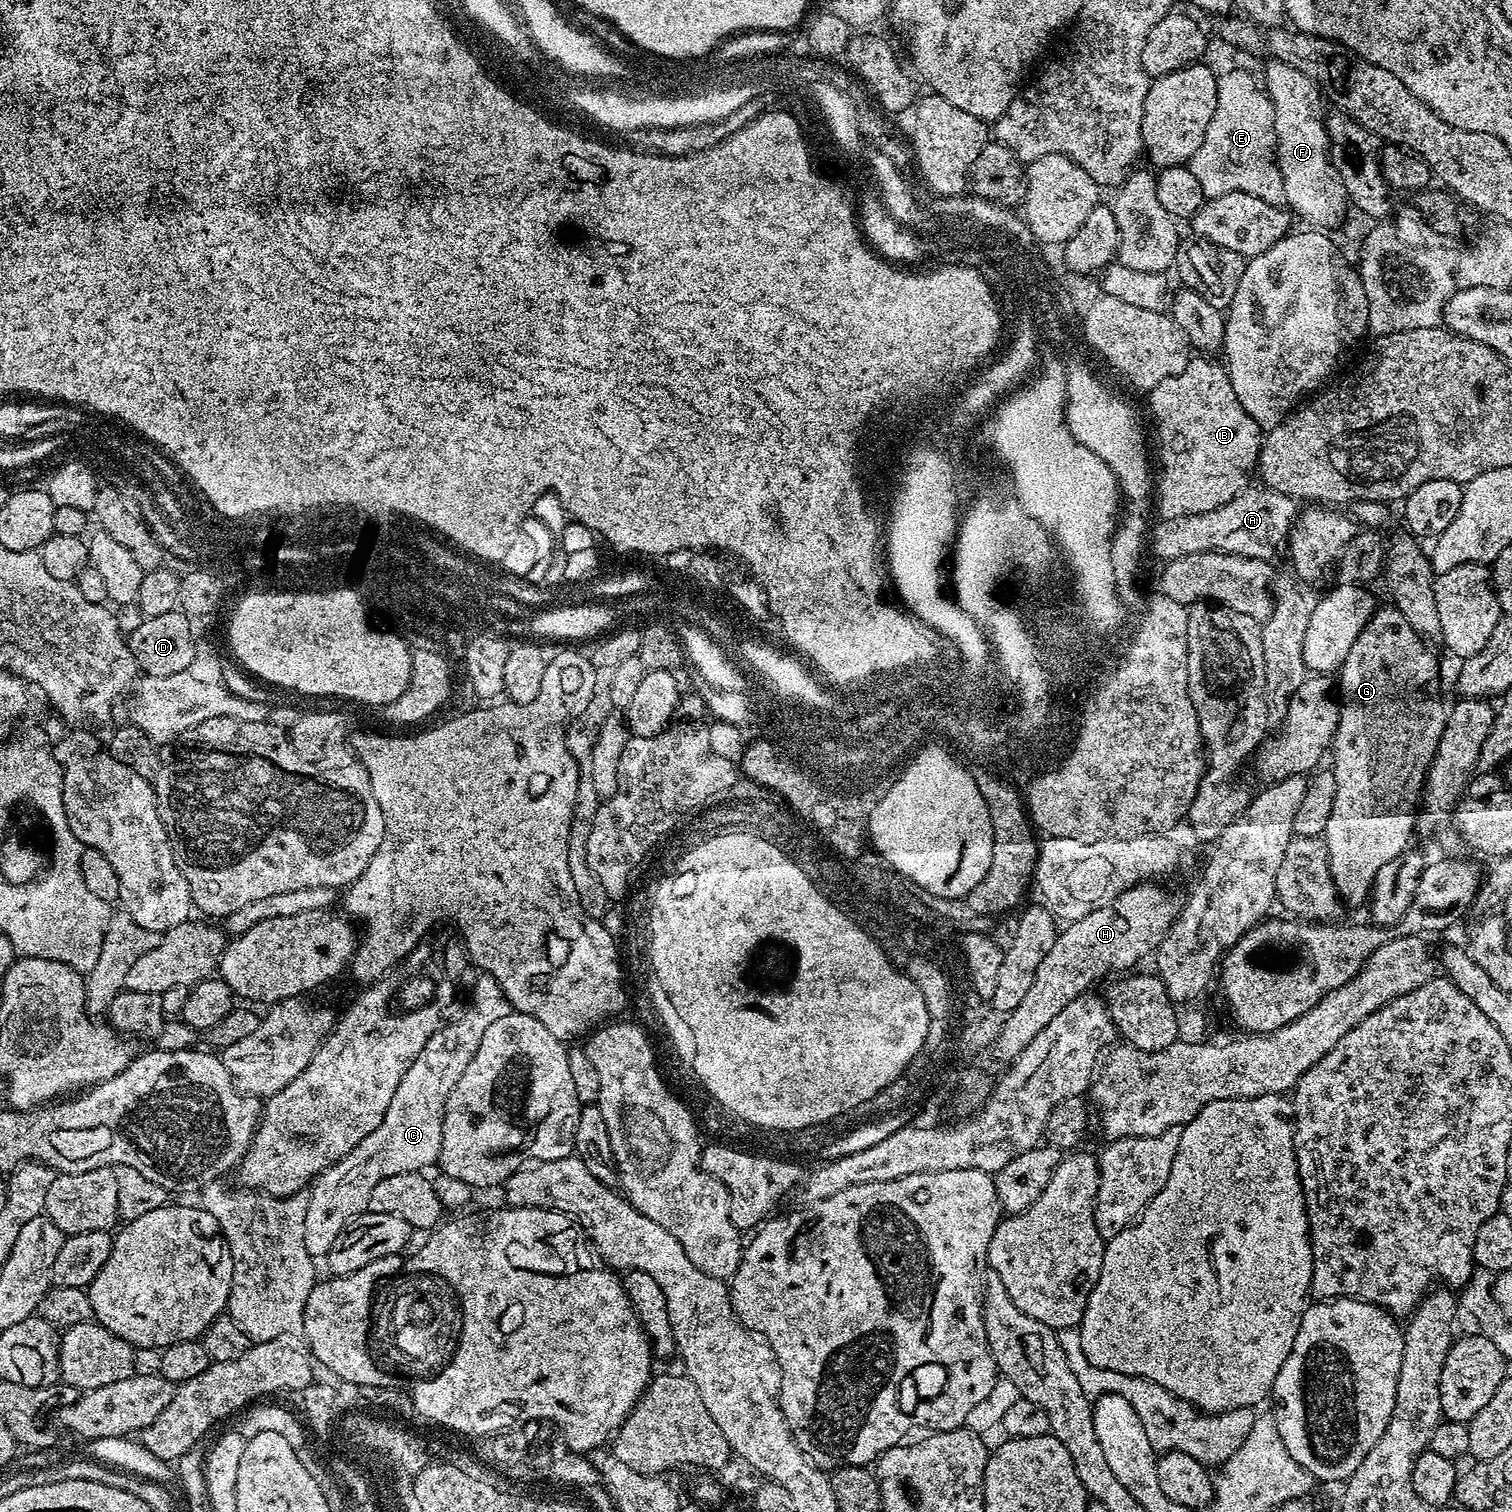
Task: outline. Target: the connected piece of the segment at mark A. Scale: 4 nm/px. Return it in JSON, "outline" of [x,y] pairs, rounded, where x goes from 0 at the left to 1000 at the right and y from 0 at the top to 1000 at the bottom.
{"outline":[[[826,321],[820,325],[813,332],[806,335],[803,337],[798,337],[798,340],[782,341],[781,343],[774,343],[765,345],[761,352],[761,362],[764,366],[772,372],[780,368],[796,365],[810,365],[812,367],[821,367],[824,369],[843,371],[843,368],[848,365],[854,353],[854,348],[858,343],[857,339],[858,331],[851,327],[845,327],[841,323]]]}

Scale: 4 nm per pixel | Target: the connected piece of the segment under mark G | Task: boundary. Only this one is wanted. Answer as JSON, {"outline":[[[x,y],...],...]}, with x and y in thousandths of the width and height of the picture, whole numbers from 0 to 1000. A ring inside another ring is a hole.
{"outline":[[[920,401],[911,401],[907,411],[893,427],[890,438],[885,445],[885,465],[886,474],[880,494],[880,509],[882,512],[882,536],[877,543],[874,555],[880,565],[880,578],[887,596],[894,601],[904,599],[907,591],[907,582],[922,567],[932,563],[935,554],[938,530],[942,523],[942,513],[944,511],[948,496],[954,488],[956,466],[952,466],[944,455],[950,450],[950,434],[944,431],[945,427],[930,411],[930,409]]]}

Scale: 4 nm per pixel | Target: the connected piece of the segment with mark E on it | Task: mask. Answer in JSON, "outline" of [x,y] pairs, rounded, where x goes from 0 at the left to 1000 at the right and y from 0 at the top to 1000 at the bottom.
{"outline":[[[823,45],[808,47],[804,56],[806,70],[803,70],[803,78],[800,78],[795,97],[792,97],[790,104],[784,110],[790,118],[792,118],[797,130],[821,127],[829,128],[829,131],[835,131],[835,134],[849,136],[848,115],[844,109],[843,73],[839,62]]]}

